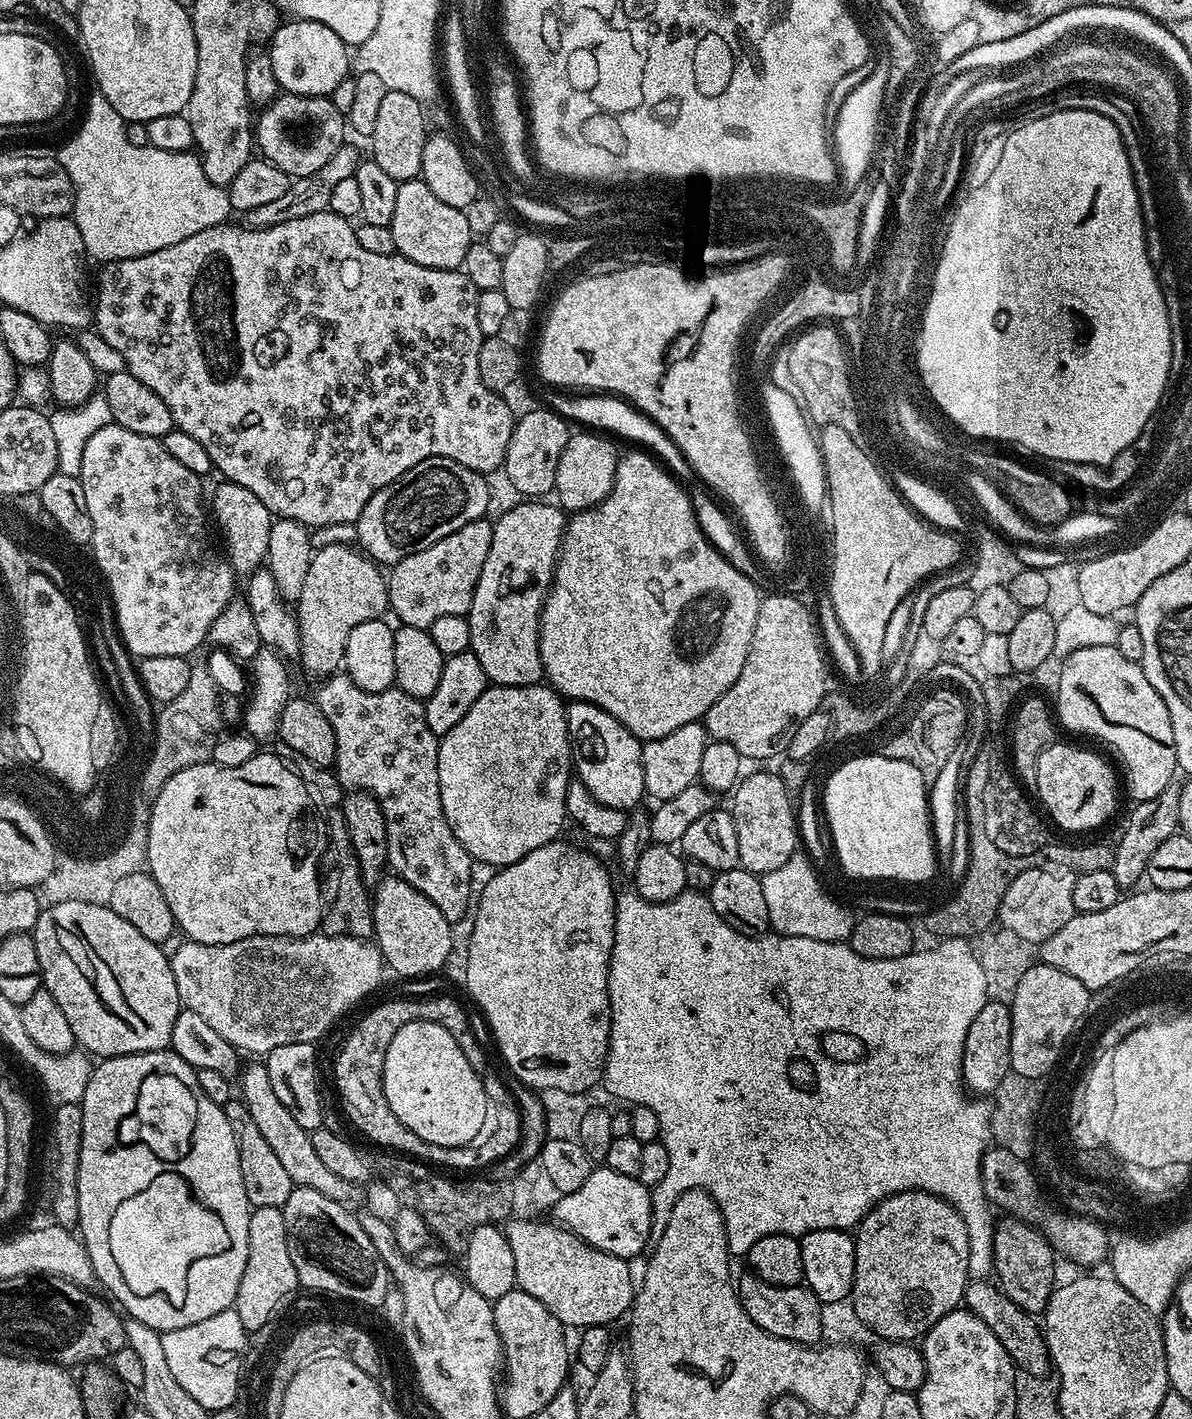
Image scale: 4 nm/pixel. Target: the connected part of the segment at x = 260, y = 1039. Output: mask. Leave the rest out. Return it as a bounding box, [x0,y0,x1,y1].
[171,934,386,1054]

